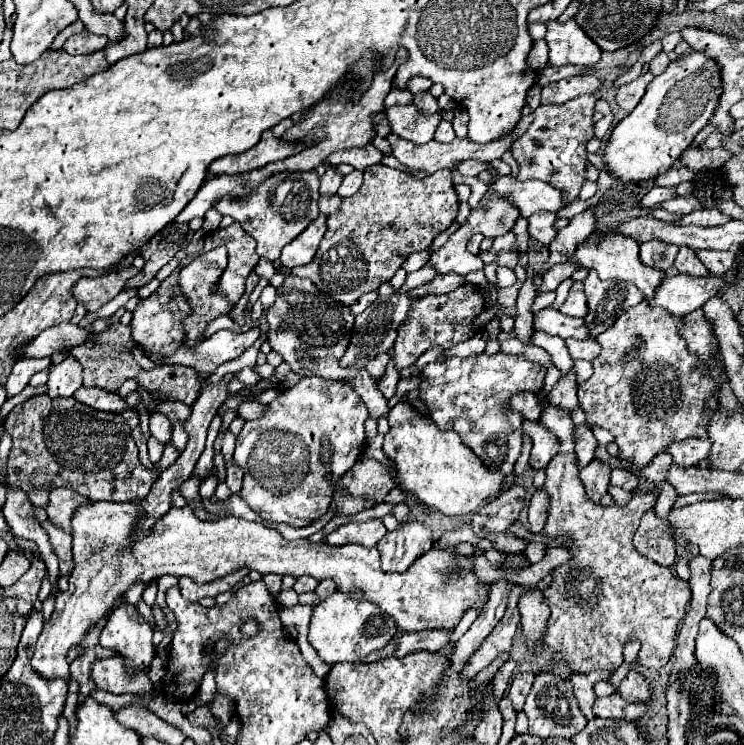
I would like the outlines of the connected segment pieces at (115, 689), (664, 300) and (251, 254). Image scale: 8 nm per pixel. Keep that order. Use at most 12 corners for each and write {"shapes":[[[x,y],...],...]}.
{"shapes":[[[122,657],[96,661],[96,687],[114,695],[153,688],[146,671],[130,675]],[[724,275],[666,277],[650,301],[686,315],[716,297]],[[240,223],[206,235],[202,251],[228,249],[218,289],[238,303],[260,259]]]}

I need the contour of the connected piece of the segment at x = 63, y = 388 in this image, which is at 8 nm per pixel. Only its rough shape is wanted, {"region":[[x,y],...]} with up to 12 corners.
{"region":[[74,357],[50,365],[48,395],[72,397],[82,385]]}

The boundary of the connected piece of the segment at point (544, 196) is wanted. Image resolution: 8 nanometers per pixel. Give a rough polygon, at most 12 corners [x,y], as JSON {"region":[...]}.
{"region":[[498,177],[488,189],[510,197],[522,217],[558,213],[568,203],[542,181]]}

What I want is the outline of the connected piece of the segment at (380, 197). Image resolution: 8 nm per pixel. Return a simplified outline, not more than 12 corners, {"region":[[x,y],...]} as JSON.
{"region":[[382,163],[294,267],[352,305],[452,225],[450,171]]}

